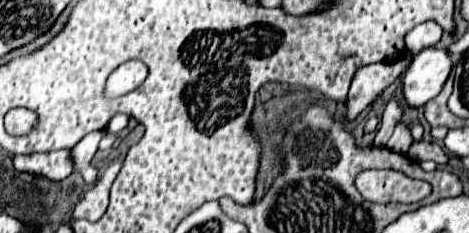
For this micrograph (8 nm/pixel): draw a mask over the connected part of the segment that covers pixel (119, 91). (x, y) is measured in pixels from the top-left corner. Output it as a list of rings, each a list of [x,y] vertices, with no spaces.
[[[129,60],[123,62],[107,80],[105,86],[105,94],[111,96],[123,96],[131,90],[135,90],[137,86],[143,84],[143,80],[147,78],[147,66],[141,60]]]

